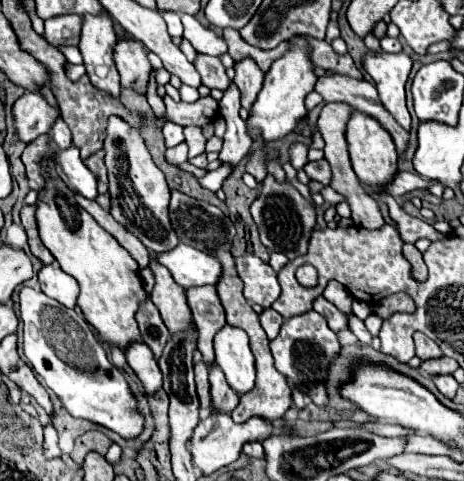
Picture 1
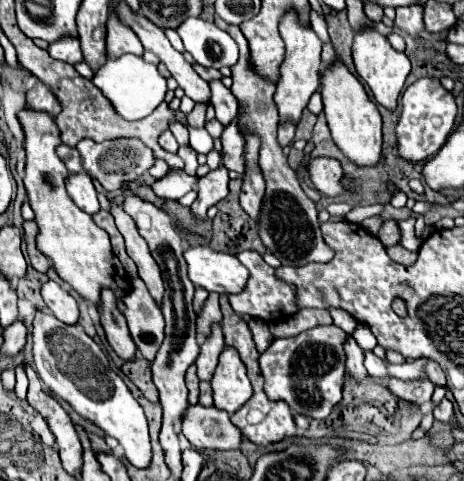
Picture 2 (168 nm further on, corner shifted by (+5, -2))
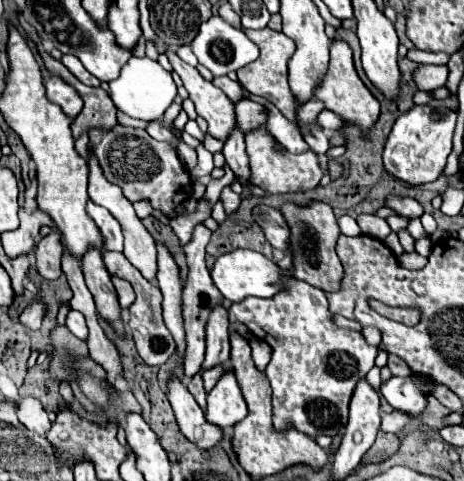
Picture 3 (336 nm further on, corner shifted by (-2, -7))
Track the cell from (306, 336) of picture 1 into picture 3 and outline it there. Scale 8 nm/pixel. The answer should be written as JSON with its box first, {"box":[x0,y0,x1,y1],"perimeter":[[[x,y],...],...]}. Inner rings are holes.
{"box":[229,279,377,439],"perimeter":[[[287,279],[287,289],[277,293],[273,299],[243,299],[239,303],[233,303],[229,307],[229,321],[231,323],[243,323],[251,333],[269,343],[273,349],[273,357],[265,369],[265,375],[273,389],[273,425],[277,431],[297,429],[305,433],[307,437],[315,439],[319,435],[335,437],[343,433],[349,419],[349,399],[353,395],[355,383],[367,375],[367,371],[373,367],[373,361],[377,357],[377,347],[369,345],[365,337],[359,331],[343,329],[333,323],[333,313],[329,311],[329,303],[323,291],[317,287],[307,285],[299,279]]]}

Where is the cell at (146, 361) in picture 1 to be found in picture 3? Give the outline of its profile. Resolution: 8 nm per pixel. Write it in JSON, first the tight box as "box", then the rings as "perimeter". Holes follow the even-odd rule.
{"box":[81,247,125,333],"perimeter":[[[93,247],[81,257],[81,271],[83,271],[85,283],[95,299],[97,313],[103,319],[107,319],[115,327],[117,333],[121,333],[125,329],[125,323],[121,321],[121,307],[119,307],[119,301],[115,295],[115,287],[111,283],[111,275],[105,269],[99,249]]]}

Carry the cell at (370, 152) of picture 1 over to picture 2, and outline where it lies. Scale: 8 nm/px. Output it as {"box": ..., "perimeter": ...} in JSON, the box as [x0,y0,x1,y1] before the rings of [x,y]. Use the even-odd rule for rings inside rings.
{"box":[322,62,382,166],"perimeter":[[[334,62],[332,68],[322,72],[322,102],[324,114],[332,132],[336,146],[344,152],[344,156],[356,166],[376,166],[382,158],[382,118],[374,102],[370,102],[364,86],[356,76],[348,72],[342,62]]]}

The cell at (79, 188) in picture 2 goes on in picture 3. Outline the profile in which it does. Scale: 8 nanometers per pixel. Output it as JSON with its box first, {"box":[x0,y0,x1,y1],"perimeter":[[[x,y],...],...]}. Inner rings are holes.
{"box":[87,201,123,251],"perimeter":[[[93,201],[87,203],[87,213],[99,227],[99,233],[105,241],[103,249],[105,251],[123,251],[123,235],[121,235],[121,227],[119,227],[117,219],[107,209],[95,205]]]}

